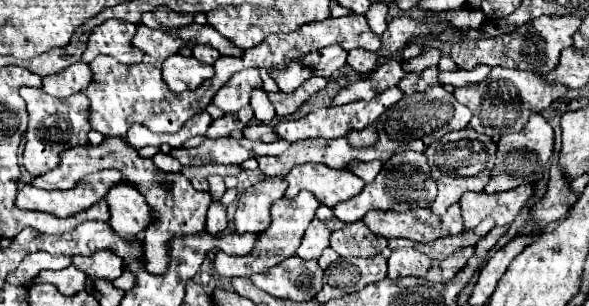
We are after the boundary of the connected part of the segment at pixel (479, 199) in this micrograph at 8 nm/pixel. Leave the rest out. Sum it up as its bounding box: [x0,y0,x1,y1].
[460,184,534,230]

